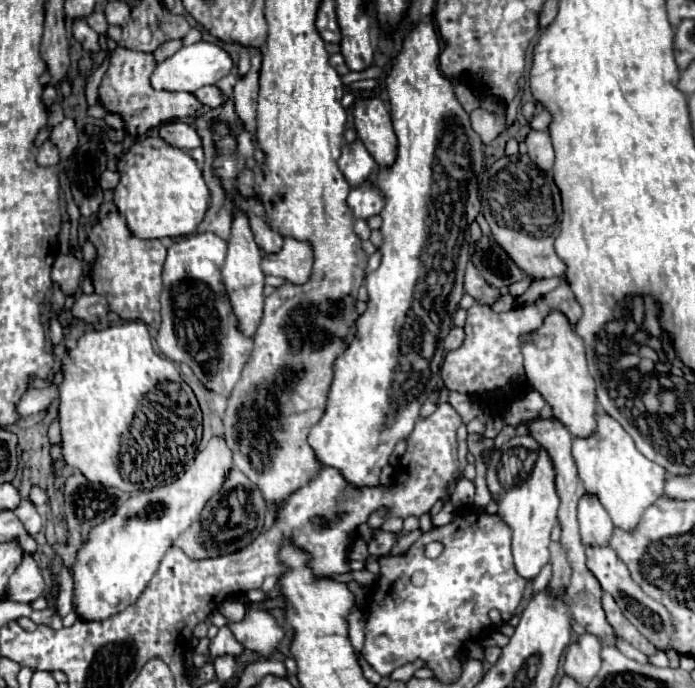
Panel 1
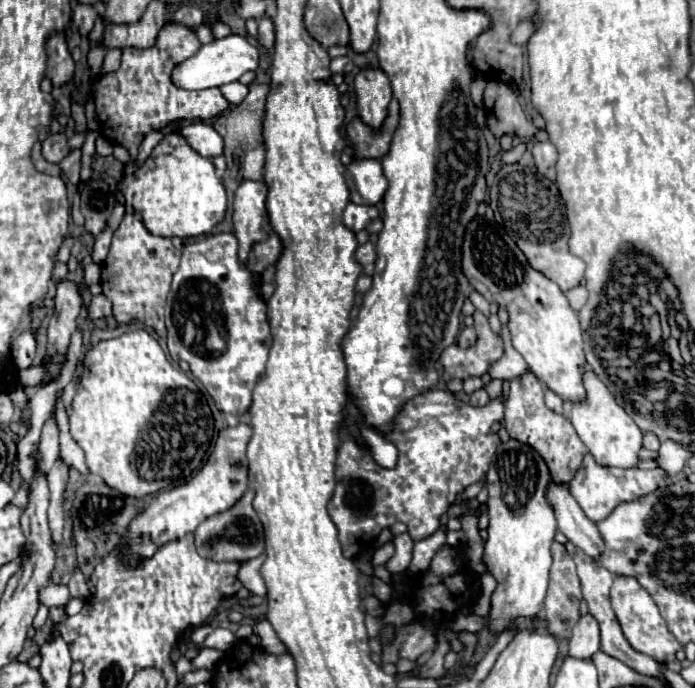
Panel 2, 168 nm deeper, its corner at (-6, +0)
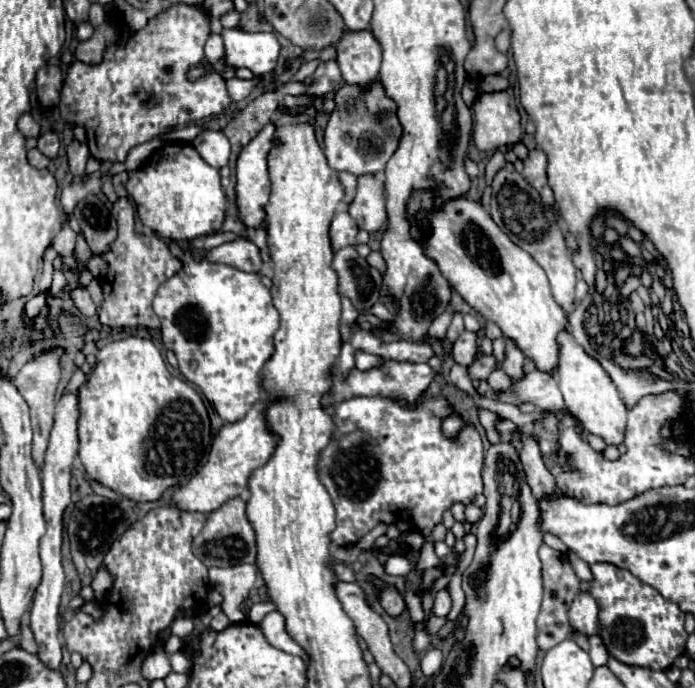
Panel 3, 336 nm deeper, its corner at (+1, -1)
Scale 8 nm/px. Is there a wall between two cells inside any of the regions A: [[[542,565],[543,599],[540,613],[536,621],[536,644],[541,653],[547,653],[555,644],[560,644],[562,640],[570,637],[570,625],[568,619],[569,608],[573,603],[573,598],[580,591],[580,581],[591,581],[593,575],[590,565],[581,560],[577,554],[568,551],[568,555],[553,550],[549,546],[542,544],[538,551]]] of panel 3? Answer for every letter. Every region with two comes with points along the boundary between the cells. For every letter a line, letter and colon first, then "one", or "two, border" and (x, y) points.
A: two, border (568, 555), (568, 561), (580, 580)

